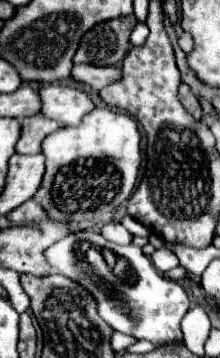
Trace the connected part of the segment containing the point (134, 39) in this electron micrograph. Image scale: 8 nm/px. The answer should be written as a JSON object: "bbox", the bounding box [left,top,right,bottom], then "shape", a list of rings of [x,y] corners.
{"bbox":[130,23,148,45],"shape":[[[138,23],[138,25],[134,27],[134,31],[132,31],[130,43],[132,43],[132,45],[144,45],[146,37],[148,37],[148,27],[146,27],[146,23]]]}

